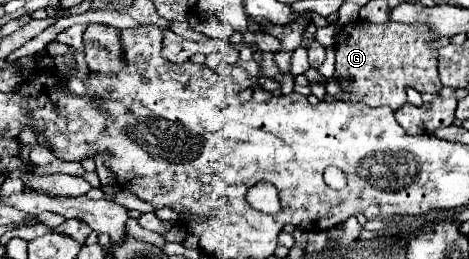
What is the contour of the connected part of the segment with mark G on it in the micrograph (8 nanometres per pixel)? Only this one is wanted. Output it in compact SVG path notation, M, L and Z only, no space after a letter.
M356 20L346 24L336 38L336 70L326 82L326 92L334 96L334 100L342 102L366 102L368 106L390 106L398 110L406 102L406 88L412 86L418 92L438 92L442 82L438 78L438 52L430 50L426 44L432 40L430 30L426 26L414 24L372 24L364 20Z

